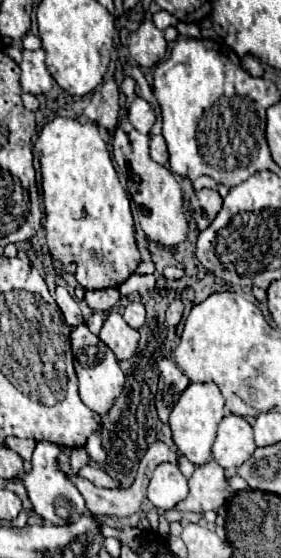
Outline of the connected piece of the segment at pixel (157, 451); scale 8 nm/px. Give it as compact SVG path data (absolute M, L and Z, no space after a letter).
M155 442L140 459L137 470L137 480L135 480L133 486L127 488L127 490L107 490L107 488L97 488L95 484L91 484L87 478L81 478L79 474L67 474L67 478L77 486L77 490L81 492L81 496L83 496L85 502L87 502L87 510L89 510L93 516L103 516L103 514L105 514L105 516L127 518L127 516L135 514L135 512L141 508L141 502L143 502L143 498L145 498L145 494L147 494L147 486L149 486L152 477L151 474L153 474L153 470L155 470L155 464L159 466L159 464L164 462L176 464L177 454L171 452L163 442Z

